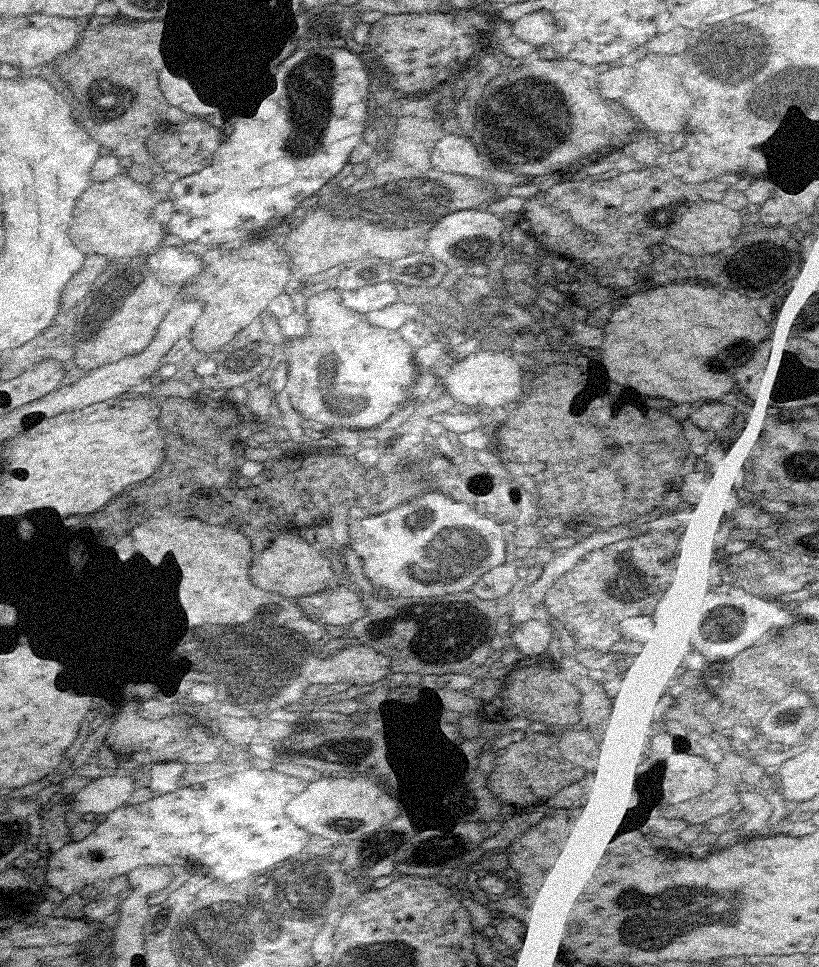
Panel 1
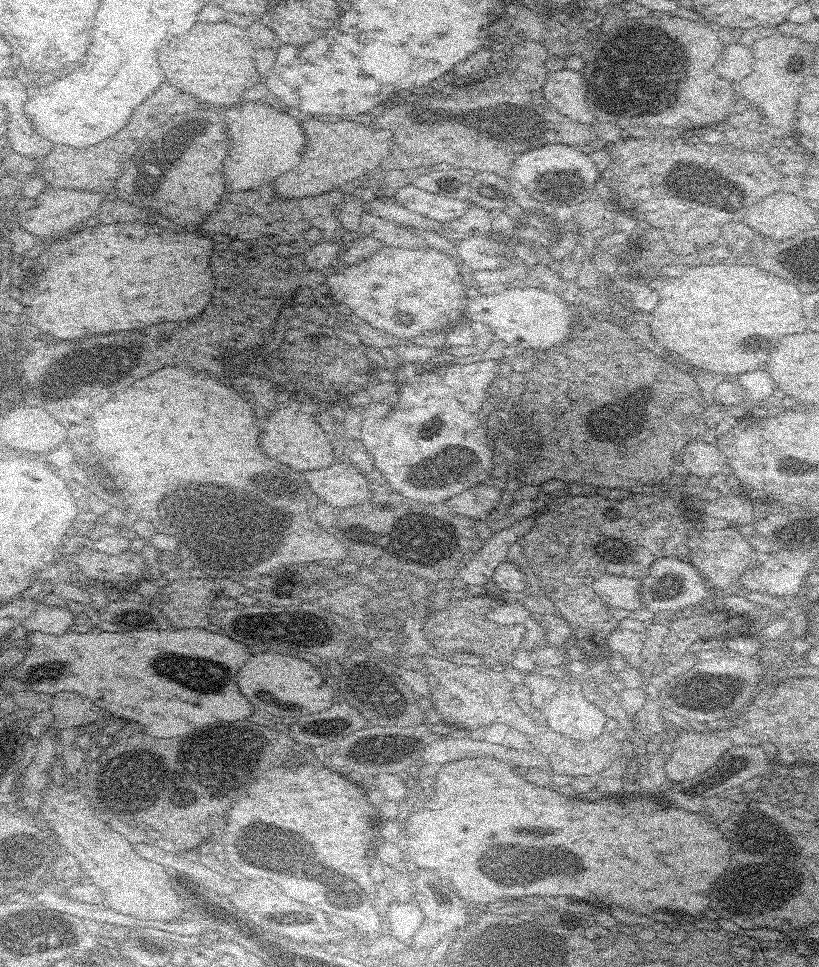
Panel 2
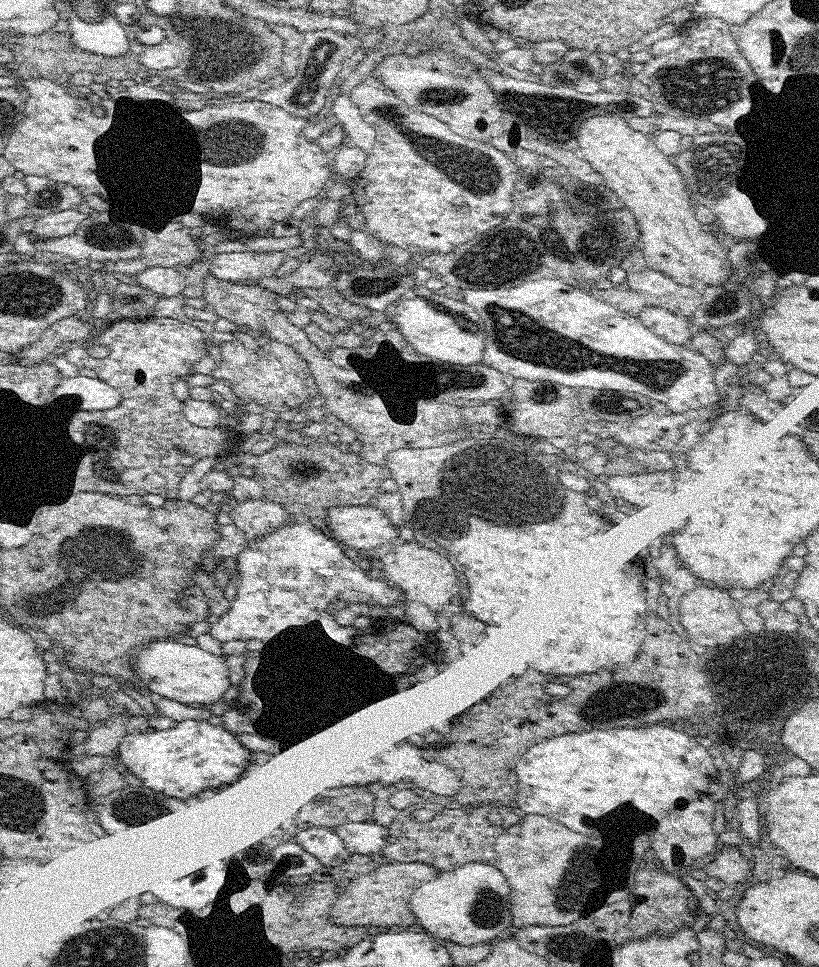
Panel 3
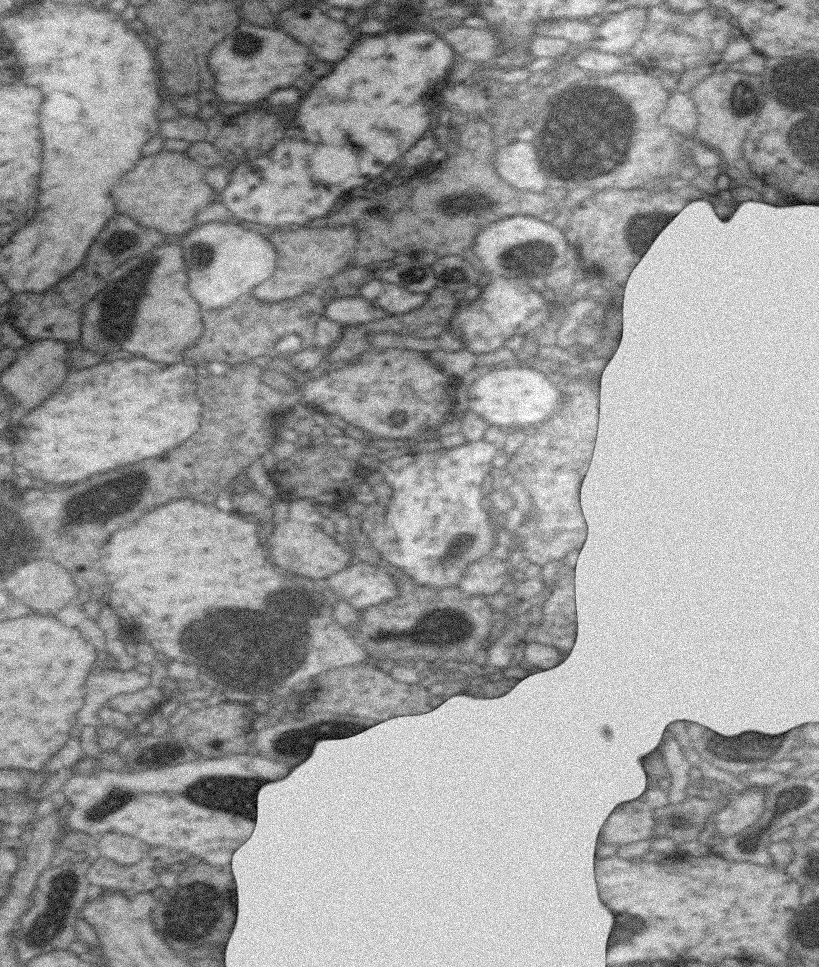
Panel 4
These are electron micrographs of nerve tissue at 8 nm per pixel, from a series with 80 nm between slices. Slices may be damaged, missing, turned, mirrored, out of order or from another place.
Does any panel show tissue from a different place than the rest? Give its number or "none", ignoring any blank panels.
none

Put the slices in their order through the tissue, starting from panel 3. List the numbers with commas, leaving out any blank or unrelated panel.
3, 4, 2, 1

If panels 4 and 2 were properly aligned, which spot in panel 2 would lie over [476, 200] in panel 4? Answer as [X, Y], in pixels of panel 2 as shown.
[519, 120]

